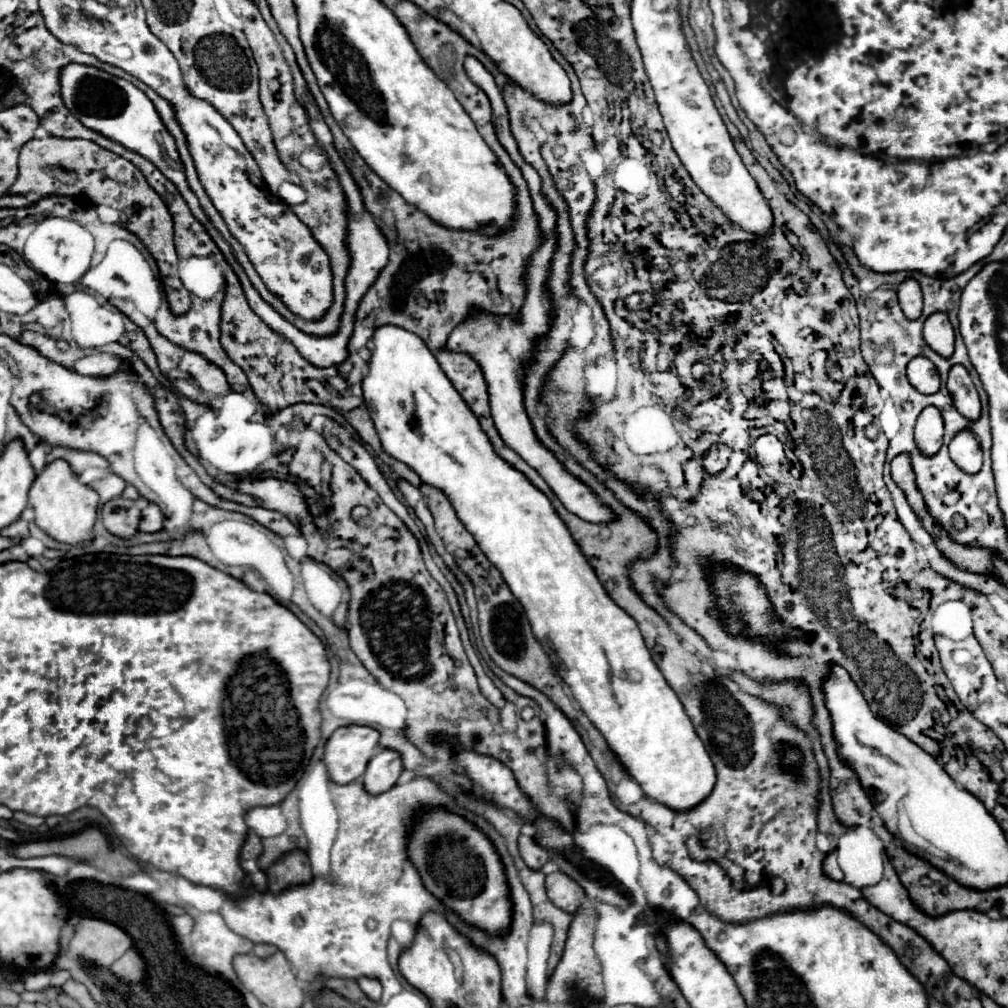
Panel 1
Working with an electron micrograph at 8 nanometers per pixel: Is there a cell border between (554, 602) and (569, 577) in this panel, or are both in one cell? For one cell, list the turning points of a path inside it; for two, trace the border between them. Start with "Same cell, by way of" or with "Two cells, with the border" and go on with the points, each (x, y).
Same cell, by way of (561, 591)

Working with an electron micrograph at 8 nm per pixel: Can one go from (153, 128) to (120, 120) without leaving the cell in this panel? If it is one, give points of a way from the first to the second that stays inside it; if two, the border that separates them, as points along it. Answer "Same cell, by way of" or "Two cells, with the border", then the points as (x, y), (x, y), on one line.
Same cell, by way of (137, 122)

